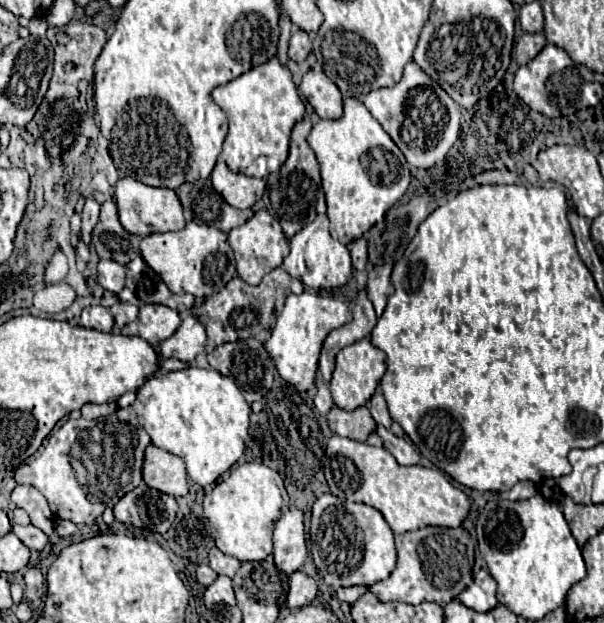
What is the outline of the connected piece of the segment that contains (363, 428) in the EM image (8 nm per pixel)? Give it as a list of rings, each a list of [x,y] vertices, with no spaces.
[[[334,406],[328,414],[328,424],[334,434],[346,436],[352,440],[360,440],[360,442],[364,442],[372,432],[376,432],[376,426],[378,426],[374,422],[370,410],[364,406],[352,410],[352,412],[346,412],[346,410],[340,410]]]

